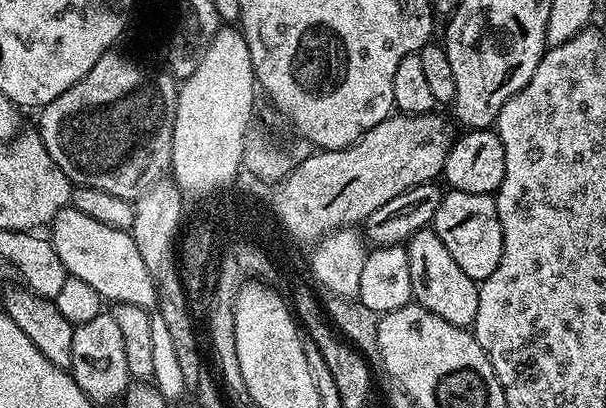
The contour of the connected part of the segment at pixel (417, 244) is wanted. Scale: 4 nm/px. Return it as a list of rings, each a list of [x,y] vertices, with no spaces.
[[[428,226],[411,235],[405,247],[409,254],[409,282],[411,283],[412,297],[425,310],[437,314],[437,318],[445,318],[458,328],[467,328],[474,325],[477,312],[477,298],[479,284],[457,262],[453,254],[449,254],[445,242],[437,238],[434,227]]]

